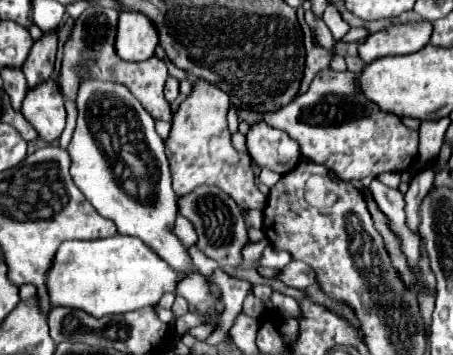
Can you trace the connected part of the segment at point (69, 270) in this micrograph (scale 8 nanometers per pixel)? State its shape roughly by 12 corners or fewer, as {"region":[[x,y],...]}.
{"region":[[142,240],[62,242],[52,306],[102,318],[156,306],[180,274]]}

